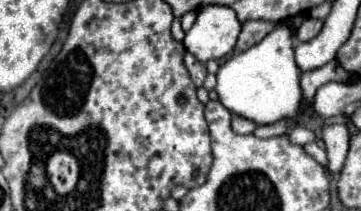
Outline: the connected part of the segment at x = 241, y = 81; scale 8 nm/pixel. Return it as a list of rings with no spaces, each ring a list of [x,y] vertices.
[[[278,26],[262,42],[228,58],[216,74],[218,100],[238,116],[244,116],[256,124],[274,124],[298,114],[302,90],[298,84],[298,66],[294,64],[292,30]]]

